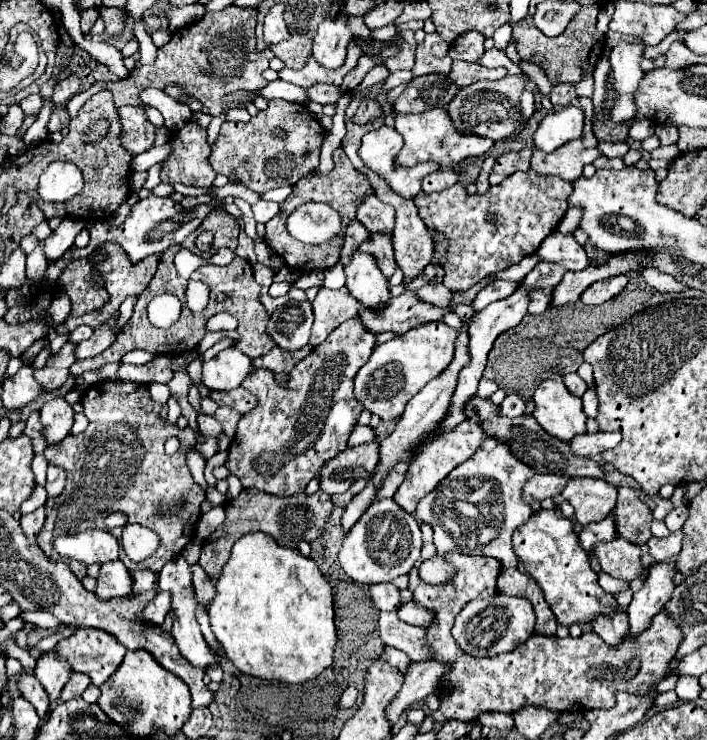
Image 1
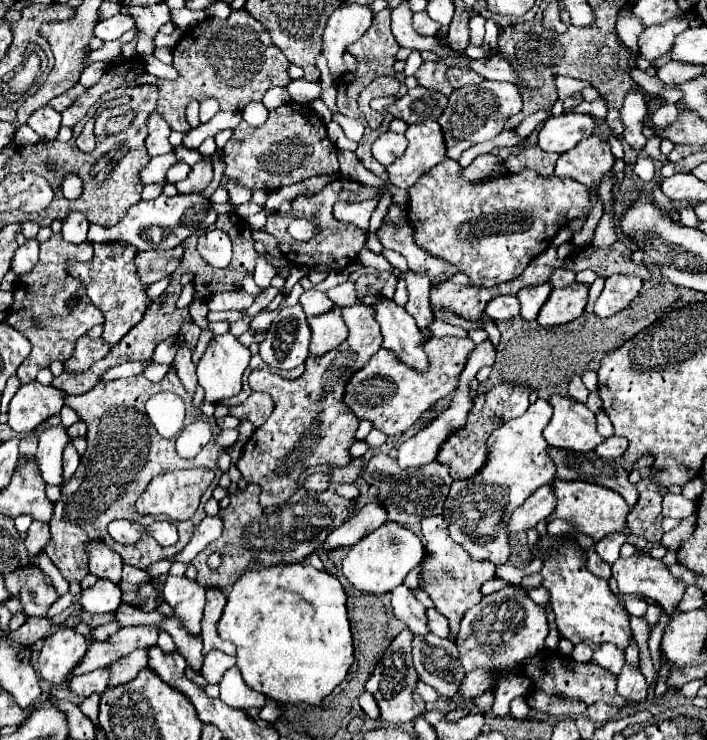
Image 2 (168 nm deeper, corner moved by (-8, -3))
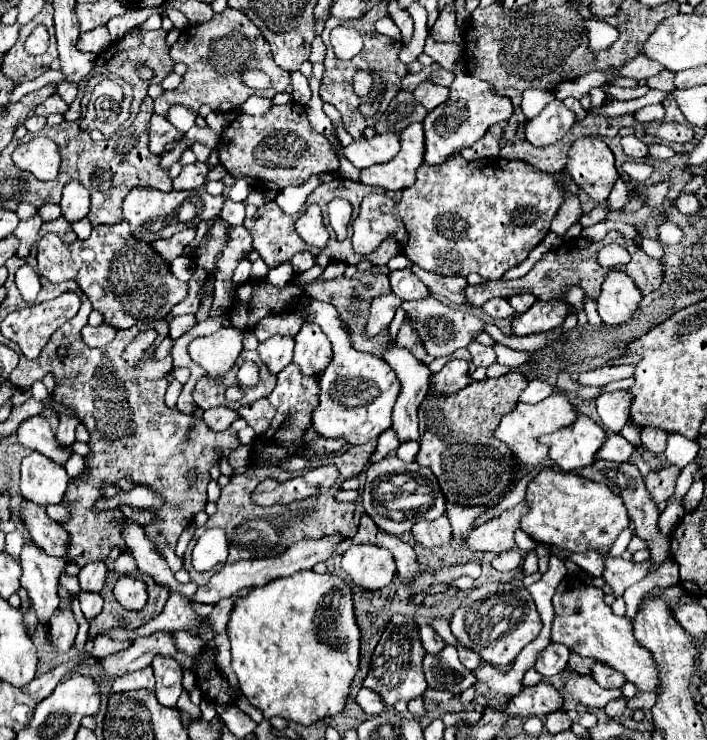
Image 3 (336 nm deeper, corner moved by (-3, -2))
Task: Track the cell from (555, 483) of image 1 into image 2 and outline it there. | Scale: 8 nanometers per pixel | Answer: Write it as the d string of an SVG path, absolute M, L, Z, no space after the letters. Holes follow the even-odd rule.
M551 485L537 489L521 507L517 507L511 513L511 519L507 523L509 537L519 535L519 533L535 527L535 523L539 523L541 519L549 517L549 513L553 511L553 505L555 505L555 497L553 497Z

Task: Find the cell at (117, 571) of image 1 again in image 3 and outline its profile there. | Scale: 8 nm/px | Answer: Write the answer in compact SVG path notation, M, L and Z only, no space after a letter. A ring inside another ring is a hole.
M80 592L78 594L80 598L80 606L82 606L82 614L86 618L94 618L102 612L102 606L104 606L104 598L98 594L98 592Z

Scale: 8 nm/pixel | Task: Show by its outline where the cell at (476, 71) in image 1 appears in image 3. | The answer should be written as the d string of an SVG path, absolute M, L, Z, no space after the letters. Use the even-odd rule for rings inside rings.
M438 68L438 70L434 70L432 74L430 74L430 80L434 82L436 80L436 84L442 84L442 86L450 86L452 82L454 82L454 72L448 72L448 70L444 70L444 68Z

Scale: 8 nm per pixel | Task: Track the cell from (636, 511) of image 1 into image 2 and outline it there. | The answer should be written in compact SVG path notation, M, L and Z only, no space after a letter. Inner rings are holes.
M641 479L637 483L637 489L639 489L639 501L631 509L631 513L627 517L627 525L633 535L659 543L661 535L663 535L663 529L661 529L663 495L651 479Z

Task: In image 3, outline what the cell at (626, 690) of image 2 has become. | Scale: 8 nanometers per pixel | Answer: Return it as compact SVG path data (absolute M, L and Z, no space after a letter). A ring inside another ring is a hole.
M620 696L620 698L612 700L612 702L608 702L608 704L606 704L606 714L608 714L610 718L622 716L622 714L624 714L624 710L626 710L626 704L628 704L628 700L626 700L624 696Z

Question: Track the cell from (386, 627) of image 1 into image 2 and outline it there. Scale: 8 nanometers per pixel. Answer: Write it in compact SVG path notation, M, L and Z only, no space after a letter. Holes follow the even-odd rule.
M433 633L413 639L413 663L419 679L431 685L441 697L451 699L457 695L465 669L461 667L459 653L453 641L435 637Z

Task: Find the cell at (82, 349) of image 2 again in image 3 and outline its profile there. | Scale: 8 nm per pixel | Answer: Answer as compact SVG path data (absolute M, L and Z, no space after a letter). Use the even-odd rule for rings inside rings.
M100 324L98 328L92 326L84 326L82 328L82 340L86 346L106 346L108 342L112 342L116 330L108 324Z

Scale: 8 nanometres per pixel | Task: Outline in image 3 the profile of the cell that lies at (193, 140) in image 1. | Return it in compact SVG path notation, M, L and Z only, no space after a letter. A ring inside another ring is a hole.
M194 162L182 168L182 172L174 180L176 190L198 190L204 186L208 176L208 166L202 162Z

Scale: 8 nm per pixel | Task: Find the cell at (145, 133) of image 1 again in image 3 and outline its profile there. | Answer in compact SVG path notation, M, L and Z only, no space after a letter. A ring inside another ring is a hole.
M154 114L150 120L150 152L152 154L162 154L164 144L176 140L180 136L180 132L168 122L166 116Z

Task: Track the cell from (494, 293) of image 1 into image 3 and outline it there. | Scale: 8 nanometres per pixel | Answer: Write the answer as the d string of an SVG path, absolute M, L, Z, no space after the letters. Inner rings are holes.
M492 298L482 306L482 310L490 318L510 318L510 316L514 316L514 308L508 304L506 298Z

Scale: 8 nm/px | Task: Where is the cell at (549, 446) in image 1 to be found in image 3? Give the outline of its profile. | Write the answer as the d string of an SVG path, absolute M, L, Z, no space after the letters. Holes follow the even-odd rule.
M594 460L592 466L588 468L580 468L580 472L576 472L578 476L582 478L588 478L588 480L594 480L594 482L600 482L600 484L606 484L608 488L612 488L612 492L616 496L620 496L624 500L624 506L628 510L628 516L630 516L630 522L634 524L636 528L636 534L644 540L648 540L648 548L652 552L652 562L654 562L654 568L656 570L664 560L670 558L670 540L666 536L660 534L658 530L658 508L654 504L654 500L650 498L648 490L644 488L644 482L642 482L642 476L638 472L638 468L630 462L624 462L624 464L612 464L608 460Z

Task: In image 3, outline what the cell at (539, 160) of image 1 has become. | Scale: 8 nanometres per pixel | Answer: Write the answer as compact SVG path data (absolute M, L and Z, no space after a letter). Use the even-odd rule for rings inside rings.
M580 138L568 152L566 168L568 176L584 190L592 200L604 202L618 180L614 166L614 154L600 138Z

